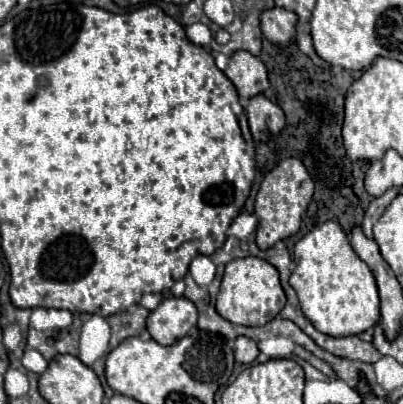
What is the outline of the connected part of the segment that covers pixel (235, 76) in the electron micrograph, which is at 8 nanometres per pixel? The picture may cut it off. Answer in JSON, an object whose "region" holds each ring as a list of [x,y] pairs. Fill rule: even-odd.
{"region":[[[239,50],[231,56],[229,66],[225,68],[225,76],[235,84],[243,102],[251,100],[257,94],[263,94],[269,88],[265,64],[245,50]]]}

